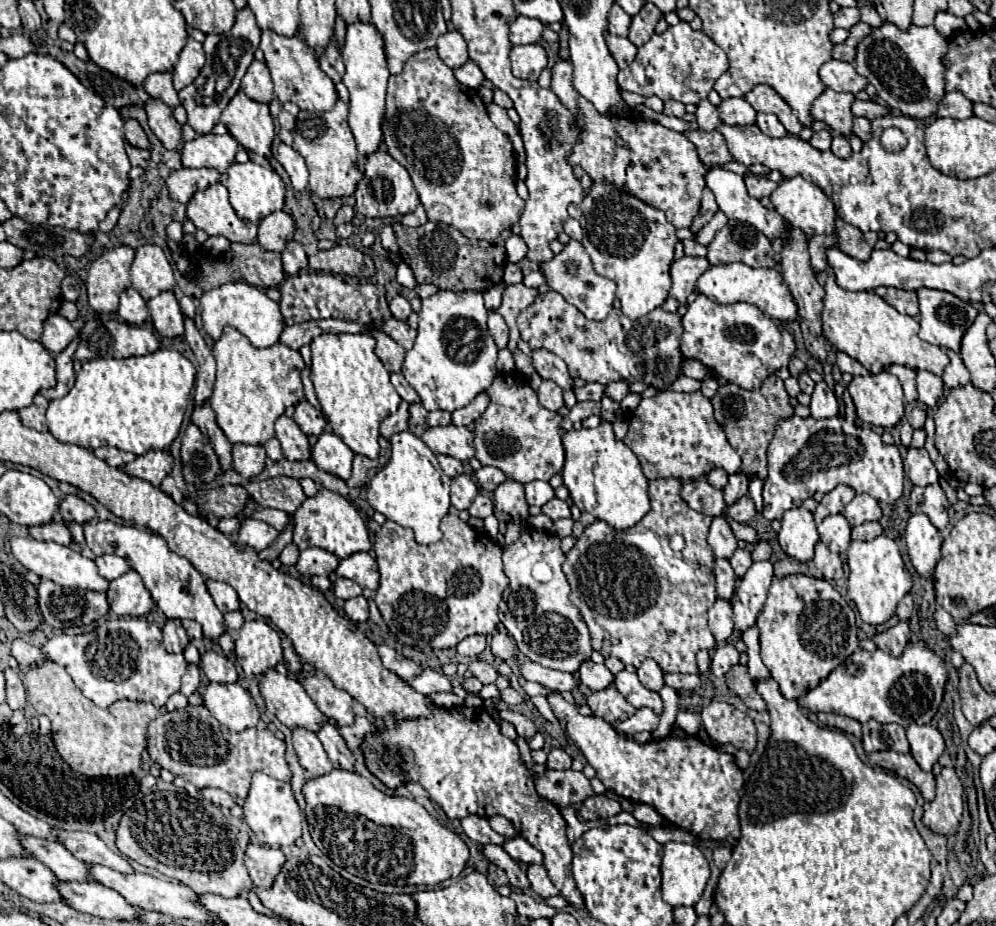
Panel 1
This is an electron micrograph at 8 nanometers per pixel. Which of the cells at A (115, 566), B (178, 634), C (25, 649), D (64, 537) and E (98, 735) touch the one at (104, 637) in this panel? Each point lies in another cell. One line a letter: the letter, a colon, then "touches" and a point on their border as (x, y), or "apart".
A: apart
B: touches (165, 645)
C: touches (43, 654)
D: apart
E: touches (91, 699)

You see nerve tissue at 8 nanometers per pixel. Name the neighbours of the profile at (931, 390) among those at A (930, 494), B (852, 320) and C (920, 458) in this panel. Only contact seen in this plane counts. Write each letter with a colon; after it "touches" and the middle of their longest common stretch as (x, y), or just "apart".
A: apart
B: touches (929, 371)
C: apart

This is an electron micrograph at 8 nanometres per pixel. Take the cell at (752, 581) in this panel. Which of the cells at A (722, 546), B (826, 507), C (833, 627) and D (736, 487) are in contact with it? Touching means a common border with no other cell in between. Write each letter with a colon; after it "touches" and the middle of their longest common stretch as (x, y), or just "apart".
A: apart
B: apart
C: touches (765, 599)
D: apart

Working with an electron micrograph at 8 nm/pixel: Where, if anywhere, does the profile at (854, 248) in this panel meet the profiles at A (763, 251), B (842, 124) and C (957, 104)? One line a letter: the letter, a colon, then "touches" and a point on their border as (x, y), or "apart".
A: apart
B: apart
C: apart

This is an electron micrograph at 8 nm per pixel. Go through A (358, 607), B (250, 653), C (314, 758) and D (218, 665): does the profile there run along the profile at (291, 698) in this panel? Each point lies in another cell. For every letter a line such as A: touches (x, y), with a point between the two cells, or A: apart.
A: apart
B: touches (265, 671)
C: touches (305, 728)
D: apart

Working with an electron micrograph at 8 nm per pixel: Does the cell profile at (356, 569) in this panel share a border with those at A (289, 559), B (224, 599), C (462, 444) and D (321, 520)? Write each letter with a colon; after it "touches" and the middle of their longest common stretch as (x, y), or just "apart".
A: apart
B: apart
C: apart
D: touches (355, 553)

